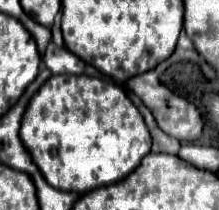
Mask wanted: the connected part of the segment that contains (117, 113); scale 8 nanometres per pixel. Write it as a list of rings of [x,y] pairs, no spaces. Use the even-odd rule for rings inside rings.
[[[89,75],[49,77],[33,95],[19,133],[47,183],[73,193],[117,183],[151,151],[151,133],[127,93]]]

